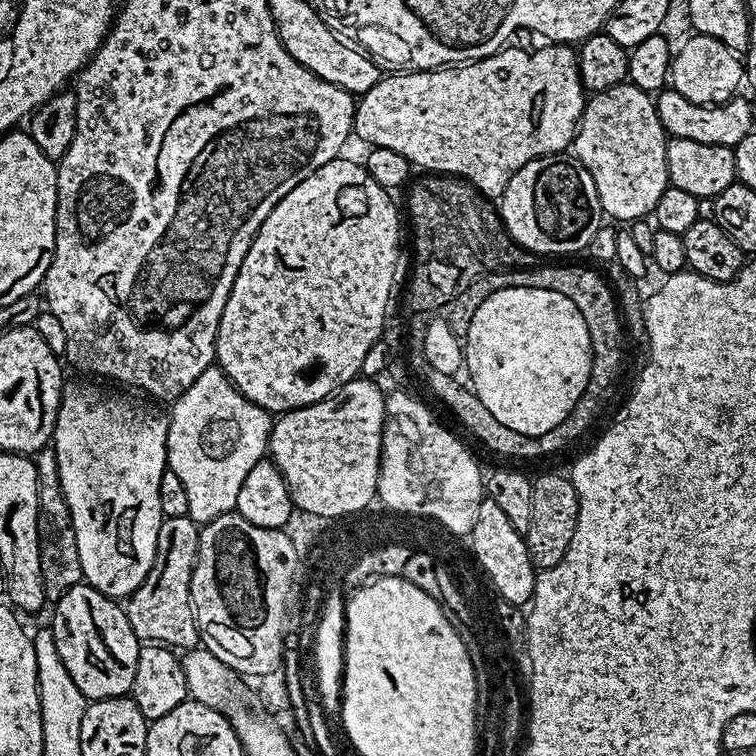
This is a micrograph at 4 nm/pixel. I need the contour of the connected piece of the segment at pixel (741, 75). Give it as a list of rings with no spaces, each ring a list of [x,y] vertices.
[[[695,33],[686,45],[677,49],[670,62],[670,84],[687,101],[696,105],[724,104],[733,99],[746,78],[746,68],[741,57],[725,43],[709,35]]]

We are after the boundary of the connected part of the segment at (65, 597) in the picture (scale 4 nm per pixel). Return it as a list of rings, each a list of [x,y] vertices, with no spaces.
[[[81,582],[63,592],[53,608],[56,609],[52,612],[50,627],[58,654],[62,654],[62,662],[70,678],[74,678],[74,686],[82,690],[85,701],[128,696],[142,641],[134,634],[123,607],[113,597],[104,596],[98,589]]]

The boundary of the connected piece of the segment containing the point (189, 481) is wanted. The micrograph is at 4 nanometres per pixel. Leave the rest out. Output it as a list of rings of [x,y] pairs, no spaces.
[[[219,366],[202,370],[192,385],[176,397],[171,408],[168,422],[168,468],[178,474],[182,486],[186,486],[186,494],[190,497],[188,515],[203,526],[235,509],[238,490],[242,490],[246,474],[250,474],[250,470],[254,470],[256,463],[265,459],[269,451],[268,437],[272,434],[274,416],[247,400]]]

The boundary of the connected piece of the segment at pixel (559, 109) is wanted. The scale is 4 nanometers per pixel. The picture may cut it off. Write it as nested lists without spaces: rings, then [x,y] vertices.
[[[552,42],[544,46],[548,48],[536,48],[533,52],[527,52],[524,48],[512,47],[505,46],[492,56],[473,60],[466,64],[430,68],[426,72],[401,71],[399,74],[388,74],[392,76],[385,75],[374,87],[359,97],[354,121],[355,139],[365,140],[365,145],[373,148],[398,150],[398,154],[402,154],[402,158],[409,160],[417,169],[424,168],[420,170],[427,170],[432,174],[459,176],[467,180],[469,184],[474,185],[483,196],[500,197],[506,190],[510,178],[514,178],[514,174],[518,170],[522,170],[522,166],[526,166],[531,160],[536,160],[539,156],[554,156],[563,153],[573,143],[586,103],[586,89],[583,81],[580,80],[578,56],[569,45]]]

